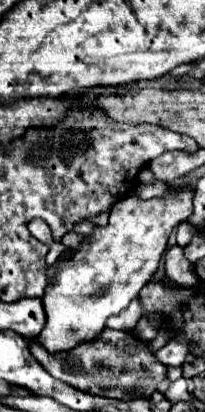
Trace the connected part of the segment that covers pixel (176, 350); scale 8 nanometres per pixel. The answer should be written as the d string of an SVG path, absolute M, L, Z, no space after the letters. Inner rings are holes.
M170 341L156 351L156 359L166 367L180 367L186 359L186 345L182 345L182 341Z

